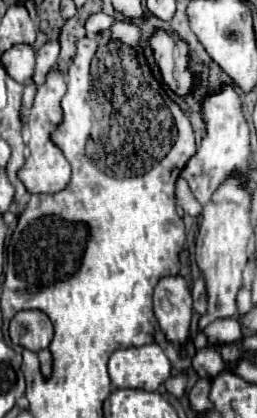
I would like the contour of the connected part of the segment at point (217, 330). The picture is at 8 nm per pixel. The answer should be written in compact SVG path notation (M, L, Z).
M217 319L205 327L211 343L231 343L241 339L241 325L237 319Z

